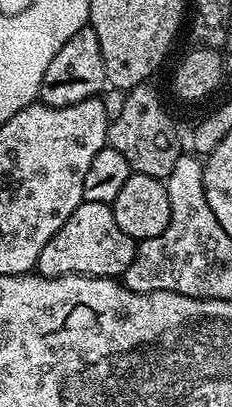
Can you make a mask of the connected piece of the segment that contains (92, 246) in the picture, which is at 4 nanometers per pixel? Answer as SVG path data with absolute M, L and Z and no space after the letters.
M81 201L80 205L66 219L62 227L42 247L42 255L38 255L35 272L41 277L64 277L68 273L80 273L84 277L111 277L123 278L124 272L134 263L134 255L138 242L122 227L118 227L112 214L111 204L103 205L93 201Z

